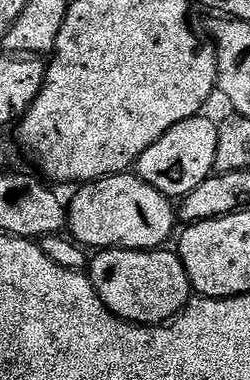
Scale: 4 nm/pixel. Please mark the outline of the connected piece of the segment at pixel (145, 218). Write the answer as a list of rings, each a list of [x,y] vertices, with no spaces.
[[[128,171],[126,173],[114,173],[111,177],[102,177],[97,182],[97,187],[81,187],[73,197],[72,201],[68,202],[68,234],[72,237],[72,240],[78,242],[82,247],[93,251],[104,250],[104,249],[141,249],[141,250],[162,250],[167,240],[171,236],[174,238],[177,233],[175,229],[175,223],[177,224],[177,209],[173,204],[172,198],[167,197],[157,187],[151,187],[149,183],[142,181],[138,175],[134,172]]]

